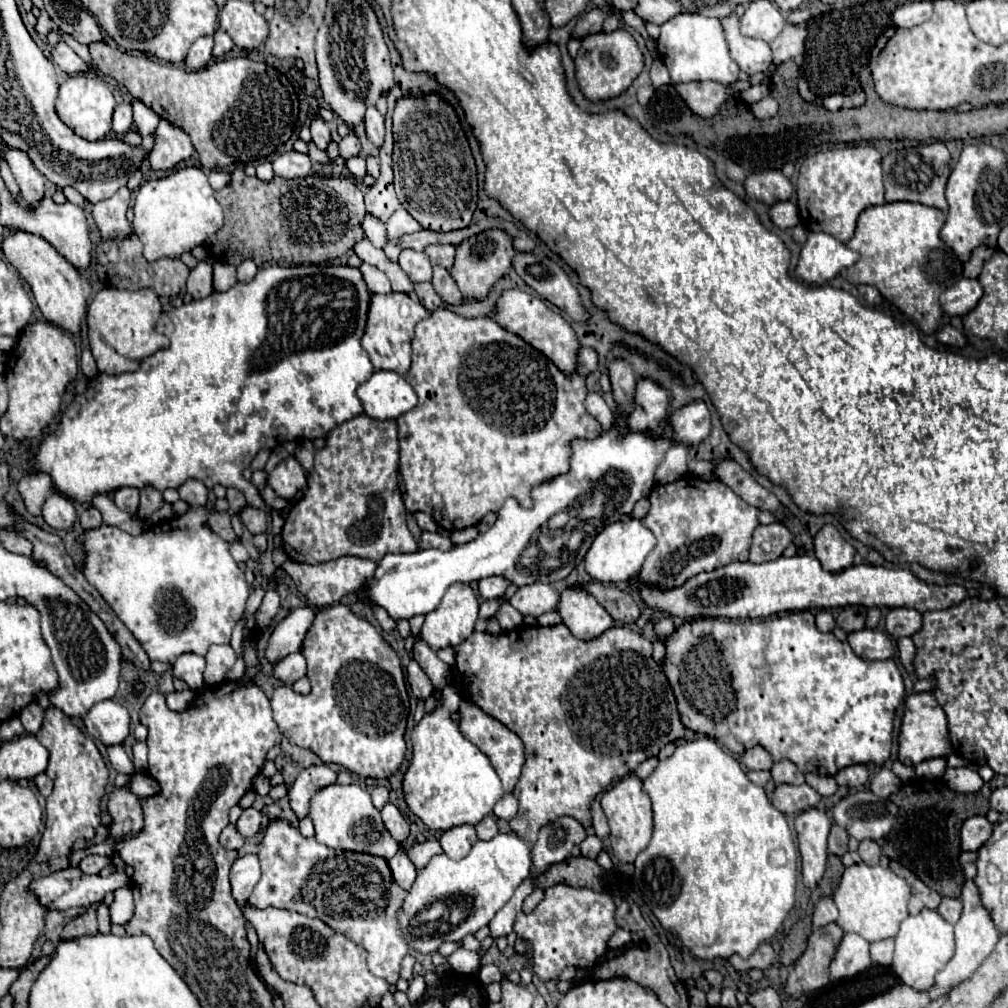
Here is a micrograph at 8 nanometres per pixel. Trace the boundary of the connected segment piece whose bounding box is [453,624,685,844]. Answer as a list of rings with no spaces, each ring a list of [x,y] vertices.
[[[565,624],[547,628],[521,626],[501,636],[473,632],[467,640],[455,646],[455,654],[457,662],[453,668],[453,678],[469,678],[469,686],[461,692],[463,698],[469,698],[481,706],[483,712],[513,730],[525,744],[527,760],[513,790],[513,796],[519,800],[519,812],[509,826],[519,838],[531,844],[543,824],[561,816],[571,816],[589,828],[589,808],[599,792],[631,774],[639,762],[649,756],[657,756],[665,744],[675,742],[685,734],[667,676],[651,658],[653,644],[627,626],[613,626],[593,640],[575,638]]]

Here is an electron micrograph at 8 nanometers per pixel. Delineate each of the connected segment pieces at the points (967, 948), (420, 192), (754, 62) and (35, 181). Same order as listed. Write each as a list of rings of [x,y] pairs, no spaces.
[[[965,880],[963,892],[961,892],[961,902],[963,902],[963,914],[955,924],[955,956],[949,960],[949,964],[935,976],[935,984],[927,990],[931,1000],[937,1000],[945,994],[949,994],[957,984],[965,982],[967,978],[973,976],[973,972],[983,964],[983,960],[993,952],[999,934],[995,932],[995,924],[991,924],[989,912],[979,904],[979,894],[975,892],[973,880]]]
[[[439,94],[401,96],[393,110],[395,190],[405,210],[433,232],[467,228],[477,206],[477,168],[455,108]]]
[[[737,14],[721,18],[725,40],[729,46],[731,58],[737,66],[747,74],[767,72],[771,66],[771,48],[767,42],[759,38],[747,38],[739,32],[739,18]]]
[[[3,146],[3,154],[7,158],[7,164],[21,188],[21,198],[27,204],[39,204],[39,200],[43,198],[43,186],[45,186],[45,176],[33,166],[33,162],[29,160],[29,156],[19,150],[19,148],[11,148],[11,146]]]

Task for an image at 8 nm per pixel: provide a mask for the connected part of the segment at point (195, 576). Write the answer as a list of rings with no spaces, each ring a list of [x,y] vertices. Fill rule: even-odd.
[[[189,506],[187,512],[177,514],[175,518],[161,522],[157,528],[145,530],[139,536],[131,536],[121,528],[107,524],[83,530],[83,534],[77,536],[77,542],[85,552],[85,578],[99,590],[107,604],[111,604],[119,620],[133,632],[151,660],[173,664],[185,652],[205,656],[211,644],[229,644],[235,622],[245,610],[245,602],[249,598],[245,574],[233,560],[229,542],[209,528],[207,518],[211,512],[219,512],[219,508],[215,506],[209,510],[207,506]]]

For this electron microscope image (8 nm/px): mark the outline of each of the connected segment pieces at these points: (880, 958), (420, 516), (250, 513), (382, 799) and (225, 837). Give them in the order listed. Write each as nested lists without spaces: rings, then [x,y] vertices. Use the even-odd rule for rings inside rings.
[[[885,938],[885,940],[873,942],[871,944],[871,958],[873,958],[873,962],[875,964],[883,964],[883,966],[891,964],[891,960],[893,960],[893,946],[895,946],[893,938]]]
[[[415,512],[415,520],[419,524],[421,530],[427,530],[427,532],[437,532],[437,524],[433,522],[433,518],[425,512]]]
[[[243,508],[241,510],[241,520],[245,524],[245,528],[251,532],[251,534],[261,534],[267,530],[267,514],[257,510],[257,508]]]
[[[375,786],[375,788],[371,788],[371,798],[373,798],[373,804],[381,810],[389,798],[389,790],[385,786]]]
[[[229,824],[227,828],[223,828],[223,832],[219,834],[219,842],[229,848],[229,850],[239,850],[243,846],[243,836],[239,836],[239,832],[235,832],[235,826]]]

